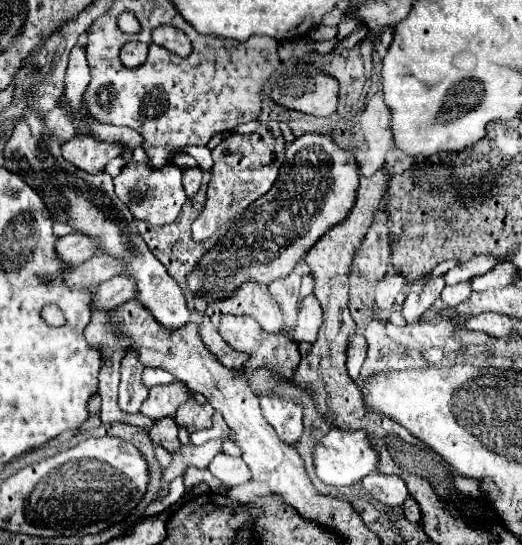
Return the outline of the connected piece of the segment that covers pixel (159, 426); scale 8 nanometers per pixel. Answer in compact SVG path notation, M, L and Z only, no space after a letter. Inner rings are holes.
M166 417L164 421L156 421L150 429L150 437L156 445L162 445L168 451L176 451L180 447L178 441L178 427L172 417Z

